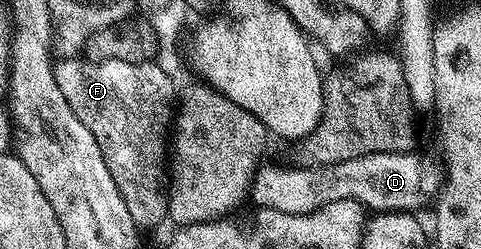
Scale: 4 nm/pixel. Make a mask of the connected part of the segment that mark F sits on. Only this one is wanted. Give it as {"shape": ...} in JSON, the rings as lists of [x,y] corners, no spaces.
{"shape":[[[58,59],[54,74],[64,99],[76,111],[76,119],[92,131],[104,155],[104,163],[116,187],[128,203],[128,215],[143,230],[167,220],[168,138],[176,116],[174,77],[157,63],[136,63],[111,59],[90,62],[85,59]]]}

